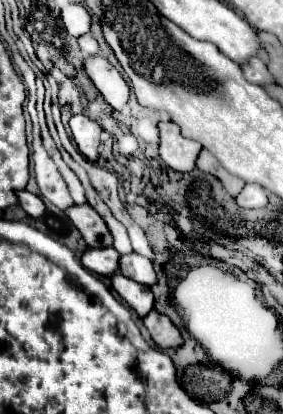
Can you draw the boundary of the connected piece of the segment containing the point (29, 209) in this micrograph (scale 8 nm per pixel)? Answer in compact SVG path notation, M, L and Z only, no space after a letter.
M23 189L23 191L17 191L17 197L19 197L19 205L23 207L23 211L27 215L37 219L37 217L41 217L45 213L45 203L37 195Z

